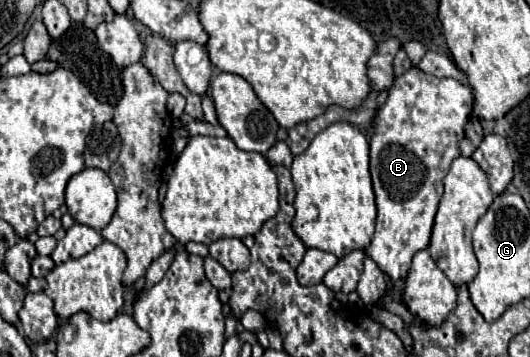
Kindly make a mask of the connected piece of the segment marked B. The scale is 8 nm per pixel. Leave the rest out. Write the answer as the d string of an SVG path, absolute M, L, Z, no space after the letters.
M411 67L395 79L387 101L379 109L371 137L371 179L377 203L377 225L365 253L393 281L405 279L413 255L429 247L435 211L443 195L443 177L451 161L461 155L459 141L465 135L463 129L471 107L473 93L469 85L455 79L439 79Z

